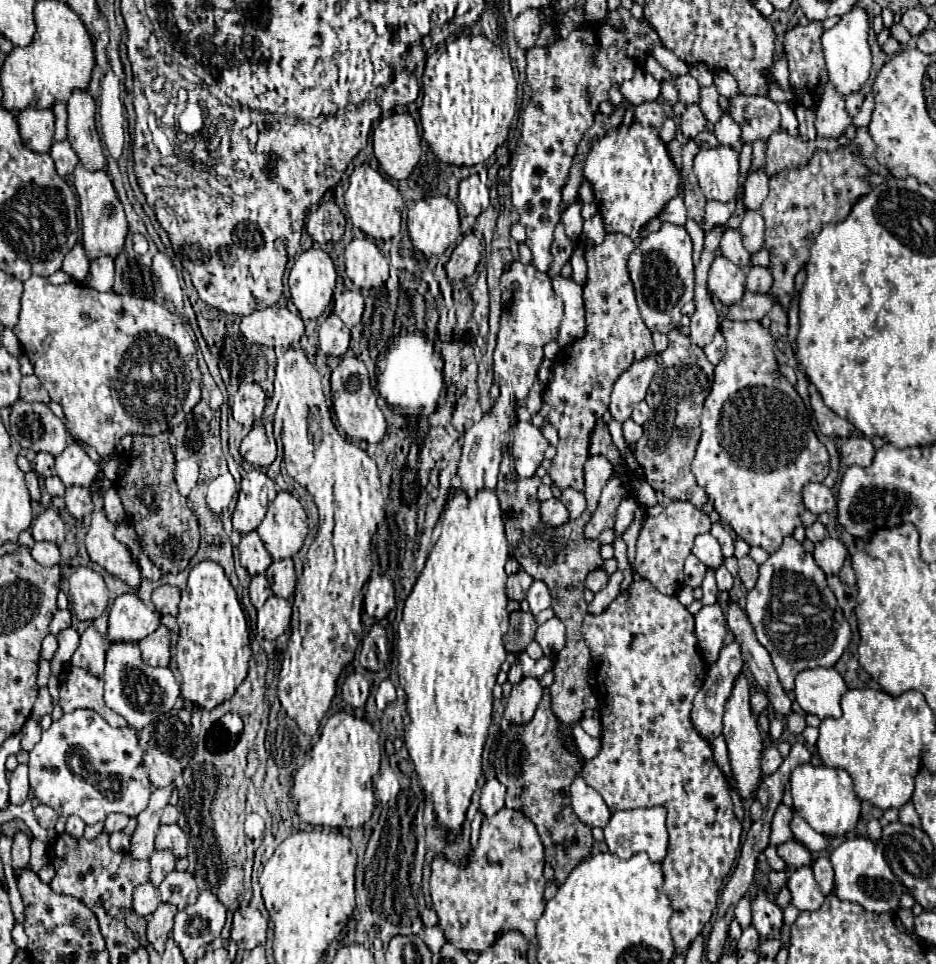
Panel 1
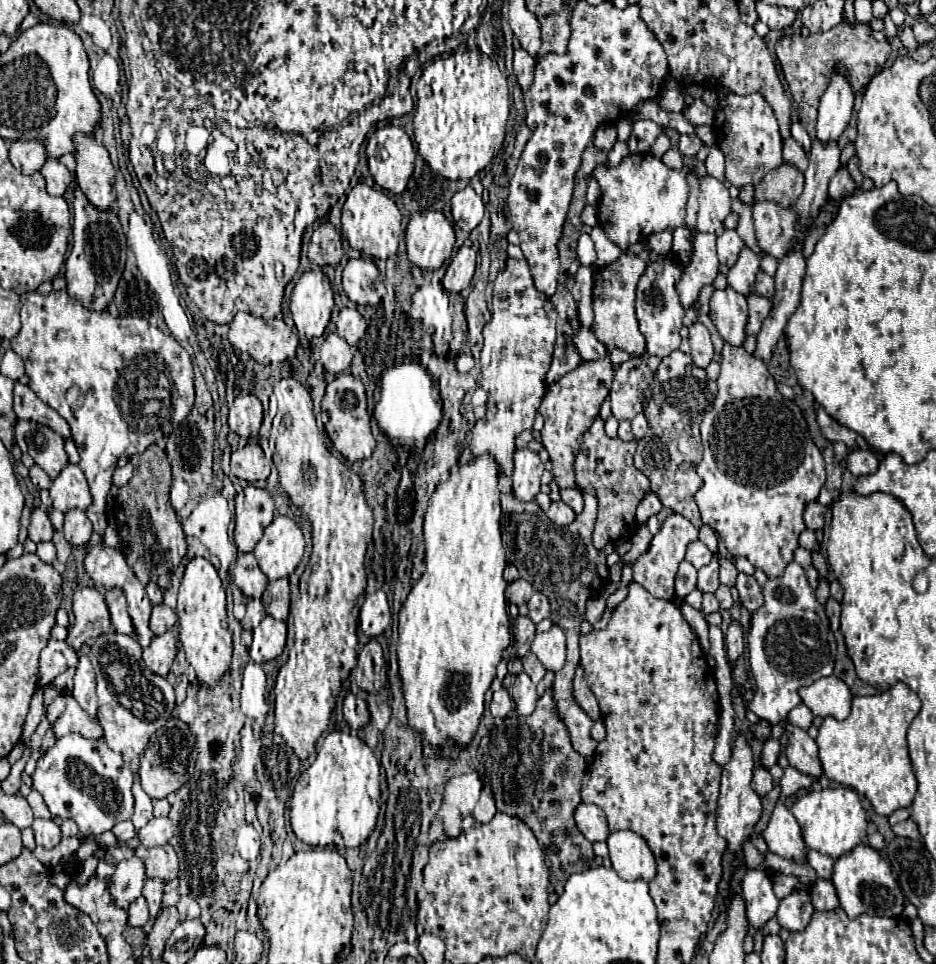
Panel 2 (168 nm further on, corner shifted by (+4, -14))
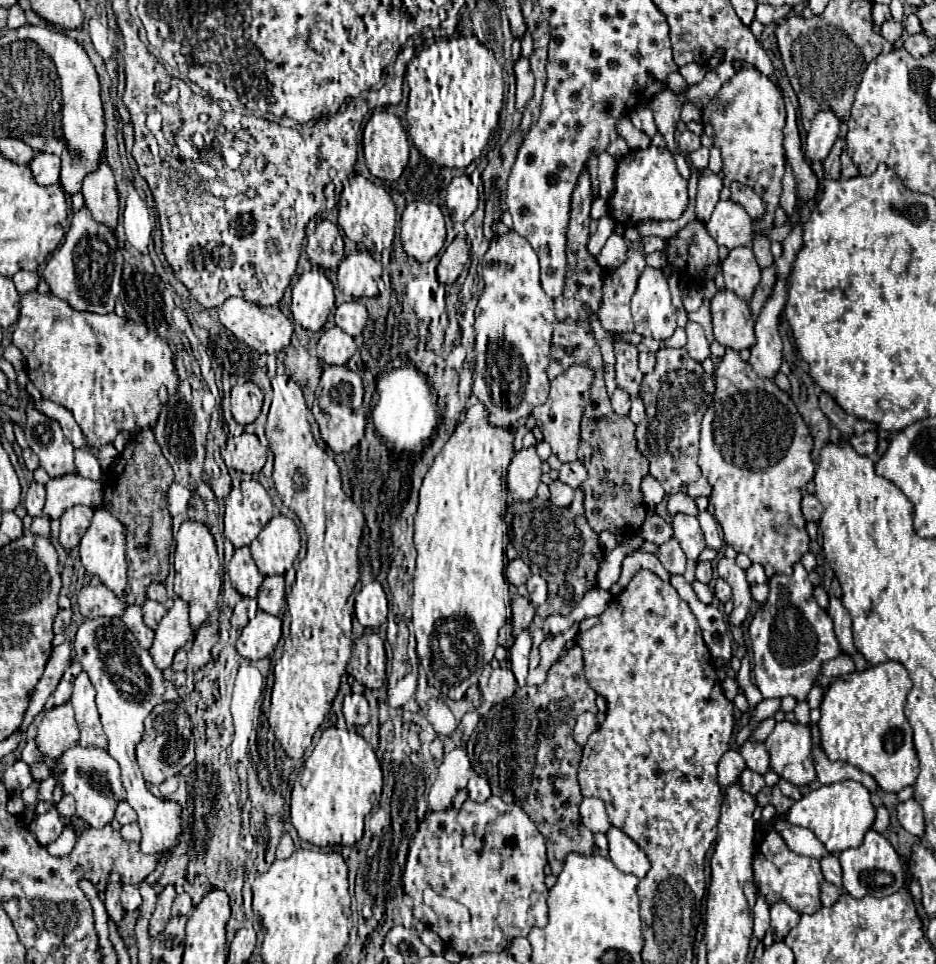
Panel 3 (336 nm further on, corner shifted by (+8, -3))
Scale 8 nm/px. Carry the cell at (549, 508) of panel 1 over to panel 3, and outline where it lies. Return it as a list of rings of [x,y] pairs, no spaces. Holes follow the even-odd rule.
[[[557,479],[557,481],[553,481],[553,483],[549,485],[549,489],[551,489],[551,503],[553,503],[553,505],[557,505],[557,507],[567,507],[567,503],[571,503],[571,499],[573,499],[573,489],[571,489],[569,485],[565,485],[565,483],[561,483],[561,481]]]

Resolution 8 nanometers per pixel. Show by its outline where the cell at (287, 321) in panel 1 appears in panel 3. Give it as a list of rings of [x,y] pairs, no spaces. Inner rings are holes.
[[[229,297],[219,309],[219,321],[239,339],[245,341],[251,349],[257,349],[259,353],[277,353],[291,345],[293,335],[293,323],[281,313],[277,305],[259,307],[255,303],[245,301],[243,297]]]

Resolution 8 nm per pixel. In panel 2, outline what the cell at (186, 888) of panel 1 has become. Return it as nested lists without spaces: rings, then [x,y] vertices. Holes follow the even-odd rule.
[[[191,895],[182,896],[176,904],[180,920],[192,920],[200,917],[201,909]]]

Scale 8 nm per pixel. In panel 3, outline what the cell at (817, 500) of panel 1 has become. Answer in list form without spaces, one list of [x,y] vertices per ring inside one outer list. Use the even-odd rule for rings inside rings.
[[[805,495],[803,497],[803,515],[807,521],[819,521],[821,519],[821,513],[823,513],[823,507],[819,503],[819,499],[815,495]]]

